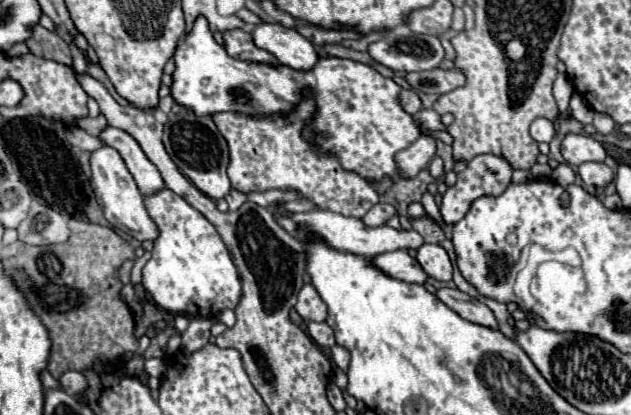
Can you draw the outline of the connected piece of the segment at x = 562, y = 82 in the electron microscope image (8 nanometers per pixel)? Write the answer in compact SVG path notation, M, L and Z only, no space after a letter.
M559 73L557 79L555 79L555 85L553 85L553 97L555 97L557 107L561 113L569 107L571 95L573 95L573 85L571 85L571 81L567 79L565 73Z

